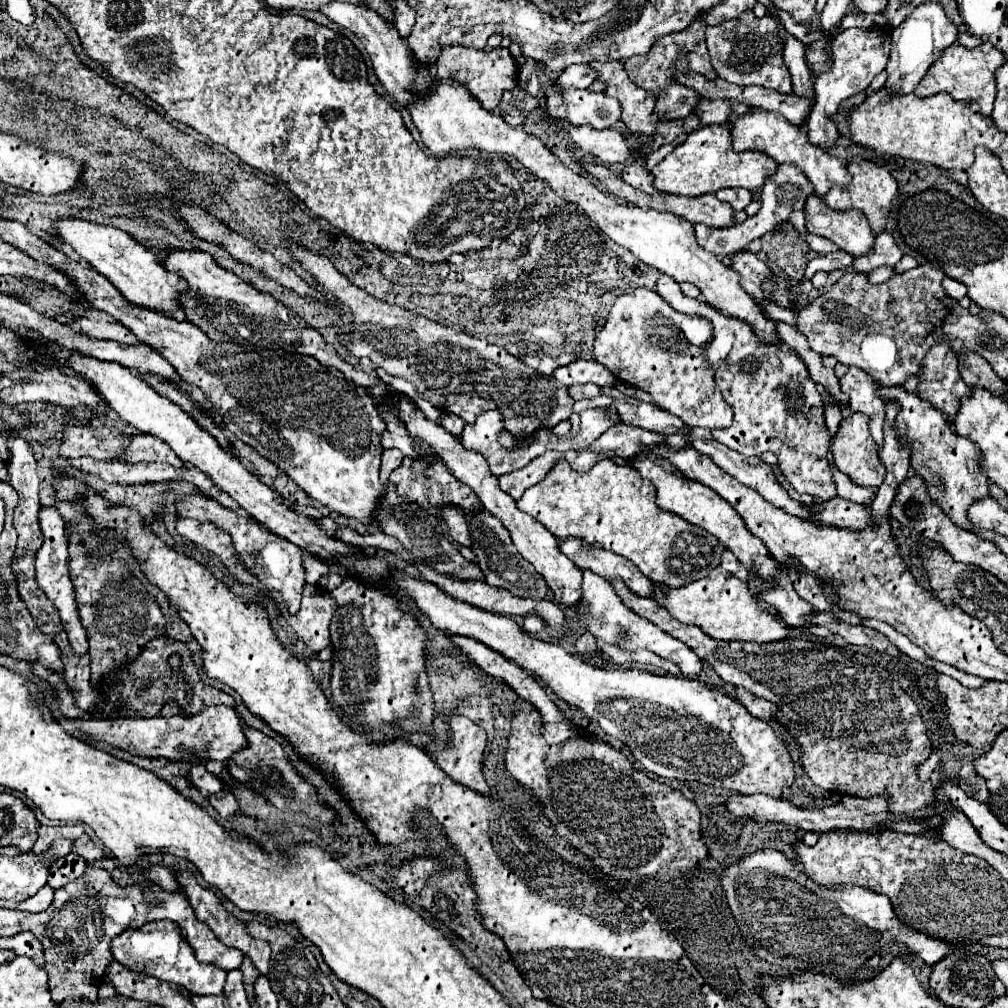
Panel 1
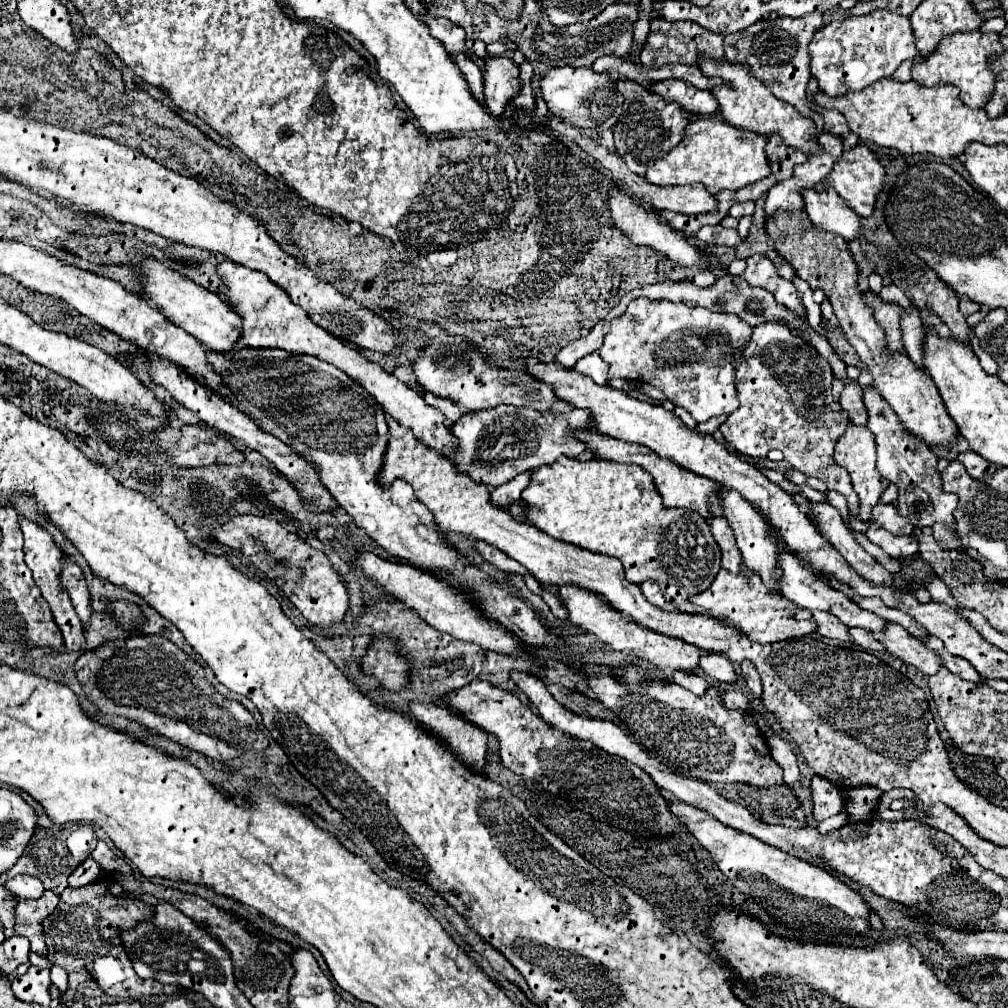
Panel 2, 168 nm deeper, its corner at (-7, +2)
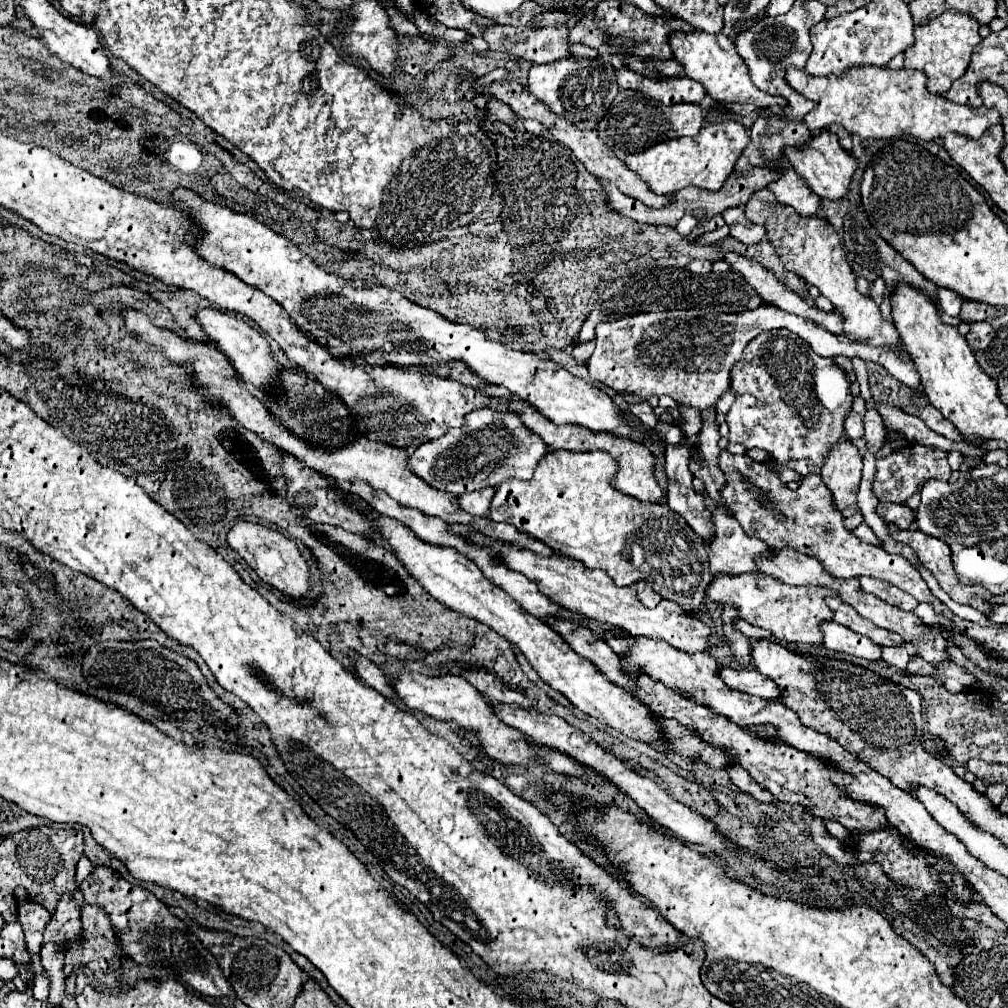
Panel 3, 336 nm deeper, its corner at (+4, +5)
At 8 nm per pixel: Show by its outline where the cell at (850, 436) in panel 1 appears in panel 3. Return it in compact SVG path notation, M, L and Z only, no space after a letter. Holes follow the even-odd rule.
M849 441L837 443L825 459L821 477L829 487L837 509L843 513L843 525L847 531L853 531L863 523L863 515L857 509L857 491L861 481L863 457L855 445Z

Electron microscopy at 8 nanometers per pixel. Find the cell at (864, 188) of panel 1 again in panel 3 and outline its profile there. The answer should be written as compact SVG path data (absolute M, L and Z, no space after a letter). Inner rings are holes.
M823 129L819 135L813 135L811 141L807 141L805 145L801 147L789 147L783 151L785 159L789 161L789 165L801 175L801 179L807 183L807 187L817 193L819 197L827 197L827 199L841 199L847 191L849 191L849 183L851 183L851 177L857 169L857 159L843 151L839 147L839 141L837 141L837 135Z

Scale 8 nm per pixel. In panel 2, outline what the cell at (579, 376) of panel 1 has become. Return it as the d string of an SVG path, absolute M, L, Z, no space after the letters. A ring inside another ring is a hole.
M598 352L590 354L590 356L584 356L576 362L574 370L578 374L584 374L584 376L590 376L596 384L600 386L608 386L610 380L608 380L608 364L598 356Z

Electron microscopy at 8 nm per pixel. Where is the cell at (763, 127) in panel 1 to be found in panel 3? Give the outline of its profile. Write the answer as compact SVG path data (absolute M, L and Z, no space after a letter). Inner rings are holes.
M693 29L691 33L685 31L671 31L669 33L669 47L673 51L673 59L685 67L685 75L693 81L699 81L707 95L715 101L723 103L753 103L757 107L783 107L785 99L783 97L773 97L769 93L759 91L751 79L749 79L749 69L741 55L735 49L735 43L727 35L709 35L705 31Z

